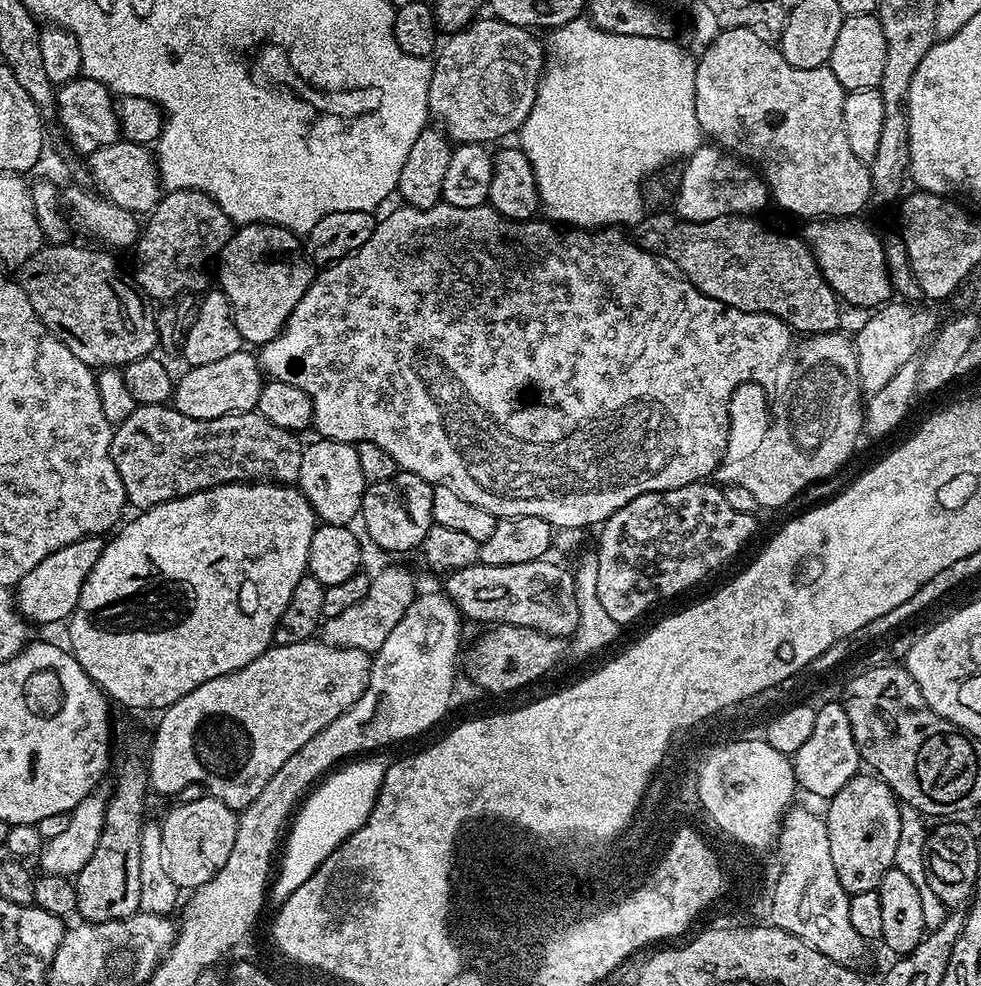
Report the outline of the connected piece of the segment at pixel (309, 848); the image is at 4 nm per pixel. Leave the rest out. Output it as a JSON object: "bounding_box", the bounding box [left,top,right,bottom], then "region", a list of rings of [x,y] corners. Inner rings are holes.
{"bounding_box":[268,754,391,908],"region":[[[372,754],[364,756],[330,772],[301,803],[297,814],[293,817],[291,826],[287,831],[284,845],[278,862],[276,877],[269,887],[268,900],[273,907],[279,908],[284,904],[286,898],[295,890],[298,890],[307,878],[313,876],[314,870],[318,868],[329,857],[329,854],[346,839],[352,835],[368,820],[373,806],[376,804],[377,794],[380,793],[381,786],[384,784],[385,774],[389,770],[391,759],[384,757],[384,754]]]}

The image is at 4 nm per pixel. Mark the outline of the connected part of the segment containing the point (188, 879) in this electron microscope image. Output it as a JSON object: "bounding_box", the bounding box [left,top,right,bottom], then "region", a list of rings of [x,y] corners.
{"bounding_box":[161,794,239,889],"region":[[[207,794],[174,807],[161,821],[162,862],[179,889],[205,885],[226,864],[237,837],[239,817],[216,796]]]}

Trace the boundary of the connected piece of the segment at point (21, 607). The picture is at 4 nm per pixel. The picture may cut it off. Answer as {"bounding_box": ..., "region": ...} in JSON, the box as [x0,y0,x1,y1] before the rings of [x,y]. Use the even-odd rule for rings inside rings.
{"bounding_box":[14,536,105,624],"region":[[[87,536],[70,546],[62,546],[62,550],[54,550],[30,574],[26,574],[14,585],[16,611],[25,620],[36,624],[56,624],[67,621],[74,606],[78,604],[78,594],[82,594],[82,586],[94,566],[94,562],[102,554],[105,541],[98,536]]]}

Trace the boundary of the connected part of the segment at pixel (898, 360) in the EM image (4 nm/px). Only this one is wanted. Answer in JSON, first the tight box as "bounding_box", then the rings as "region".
{"bounding_box":[854,302,938,394],"region":[[[889,302],[875,309],[869,315],[872,317],[854,335],[861,393],[871,394],[881,390],[902,366],[916,356],[916,351],[920,352],[925,347],[926,341],[937,331],[938,321],[934,313],[915,308],[916,304],[912,302],[900,303]]]}

